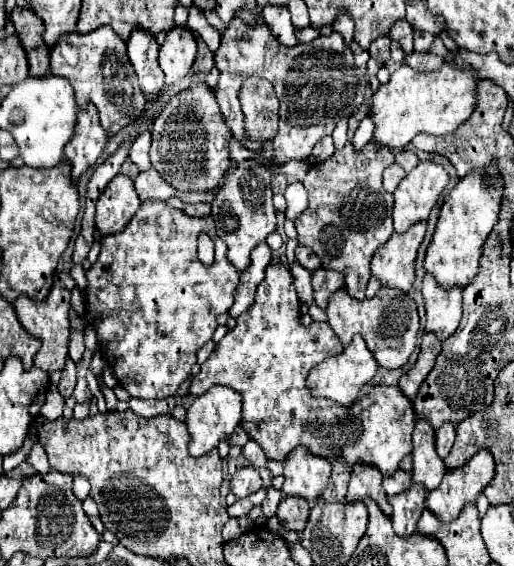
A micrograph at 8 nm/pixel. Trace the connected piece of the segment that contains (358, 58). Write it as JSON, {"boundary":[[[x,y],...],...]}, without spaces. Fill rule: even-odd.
{"boundary":[[[352,43],[350,49],[352,49],[352,55],[354,55],[356,67],[358,67],[358,69],[366,69],[366,63],[368,63],[368,59],[370,59],[368,51],[364,51],[362,47],[358,47],[358,43]]]}

